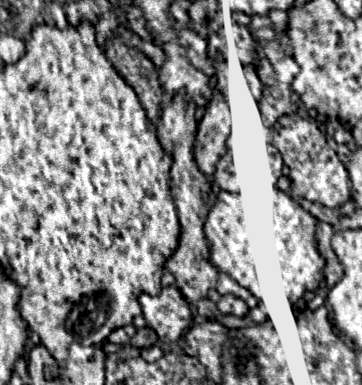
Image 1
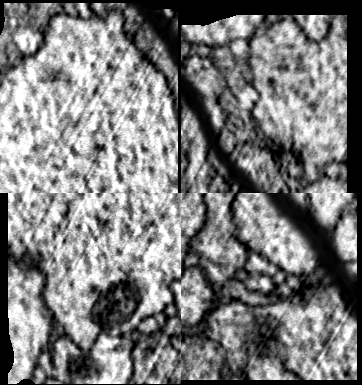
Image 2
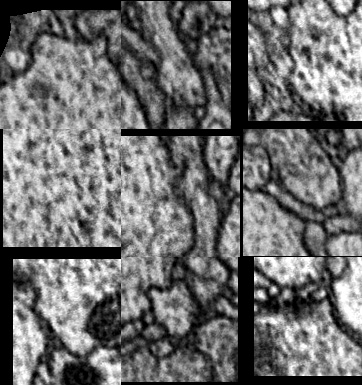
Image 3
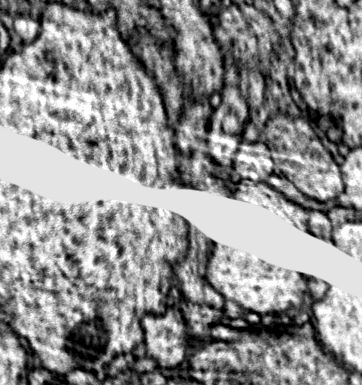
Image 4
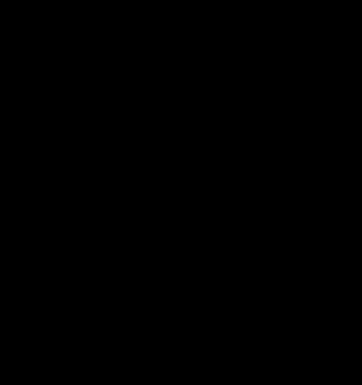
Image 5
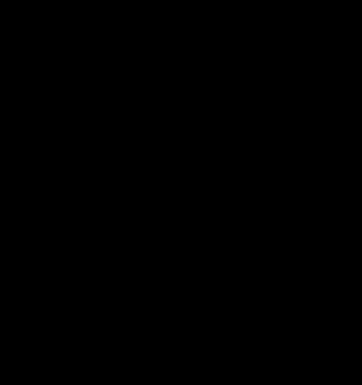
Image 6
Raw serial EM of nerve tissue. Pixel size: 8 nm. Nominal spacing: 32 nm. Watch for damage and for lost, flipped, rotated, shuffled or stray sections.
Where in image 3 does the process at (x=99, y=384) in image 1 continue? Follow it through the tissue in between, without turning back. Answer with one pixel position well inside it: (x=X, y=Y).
(x=104, y=376)

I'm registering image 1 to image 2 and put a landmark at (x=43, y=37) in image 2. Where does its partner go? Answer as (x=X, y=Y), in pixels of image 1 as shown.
(x=24, y=47)

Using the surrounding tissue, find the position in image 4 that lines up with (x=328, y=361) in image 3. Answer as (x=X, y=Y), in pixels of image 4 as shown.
(x=310, y=384)

